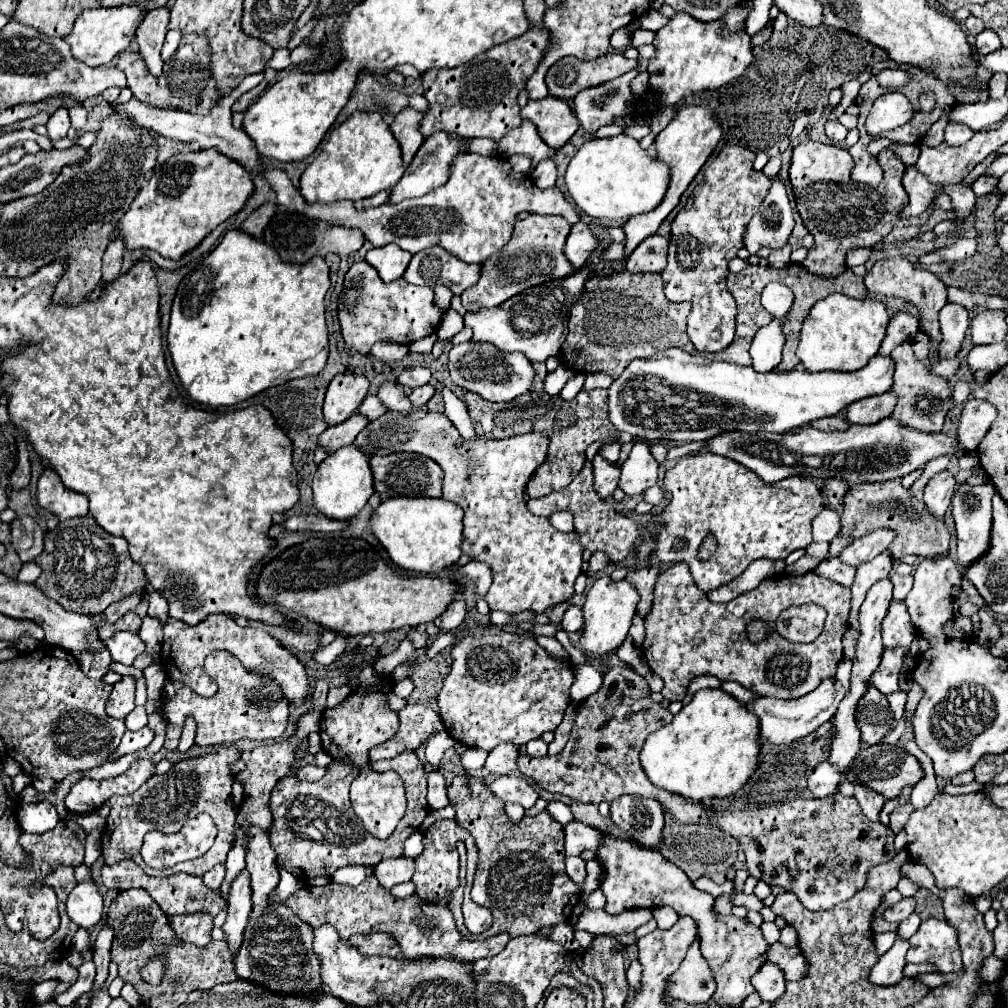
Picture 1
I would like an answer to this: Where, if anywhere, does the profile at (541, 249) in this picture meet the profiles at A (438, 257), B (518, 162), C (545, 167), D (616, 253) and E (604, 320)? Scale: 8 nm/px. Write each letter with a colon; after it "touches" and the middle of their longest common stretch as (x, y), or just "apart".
A: touches (474, 283)
B: apart
C: apart
D: apart
E: apart

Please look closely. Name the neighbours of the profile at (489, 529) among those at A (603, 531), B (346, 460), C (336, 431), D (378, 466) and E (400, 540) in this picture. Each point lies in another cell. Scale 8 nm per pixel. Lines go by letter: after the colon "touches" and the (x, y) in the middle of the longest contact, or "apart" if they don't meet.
A: touches (534, 513)
B: touches (360, 449)
C: touches (360, 431)
D: touches (421, 455)
E: touches (462, 520)

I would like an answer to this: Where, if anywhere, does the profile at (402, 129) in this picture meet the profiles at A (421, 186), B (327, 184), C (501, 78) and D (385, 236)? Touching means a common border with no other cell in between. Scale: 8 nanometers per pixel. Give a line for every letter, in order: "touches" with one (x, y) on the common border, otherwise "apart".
A: touches (415, 153)
B: touches (397, 143)
C: touches (418, 127)
D: apart

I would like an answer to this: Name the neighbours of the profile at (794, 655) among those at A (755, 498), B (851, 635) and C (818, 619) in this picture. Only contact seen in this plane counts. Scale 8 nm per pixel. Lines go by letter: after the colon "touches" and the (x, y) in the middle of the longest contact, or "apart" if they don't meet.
A: touches (691, 575)
B: touches (842, 639)
C: touches (800, 605)

